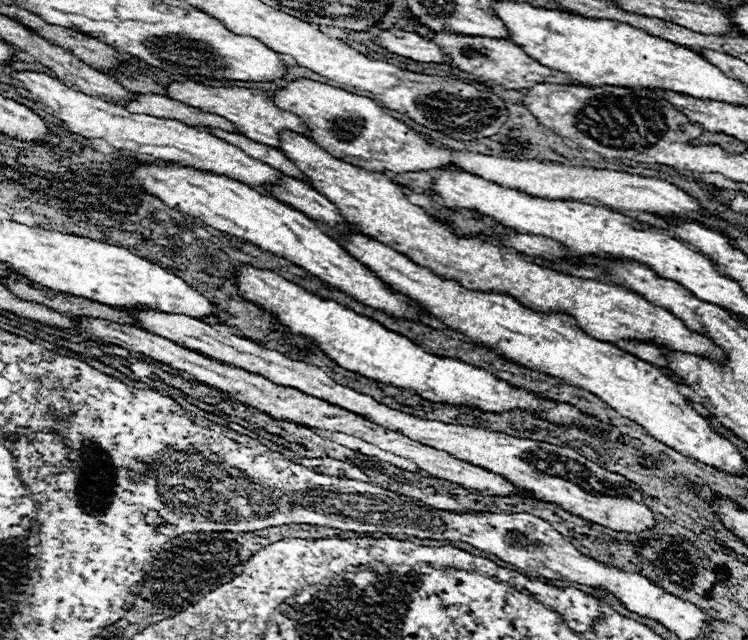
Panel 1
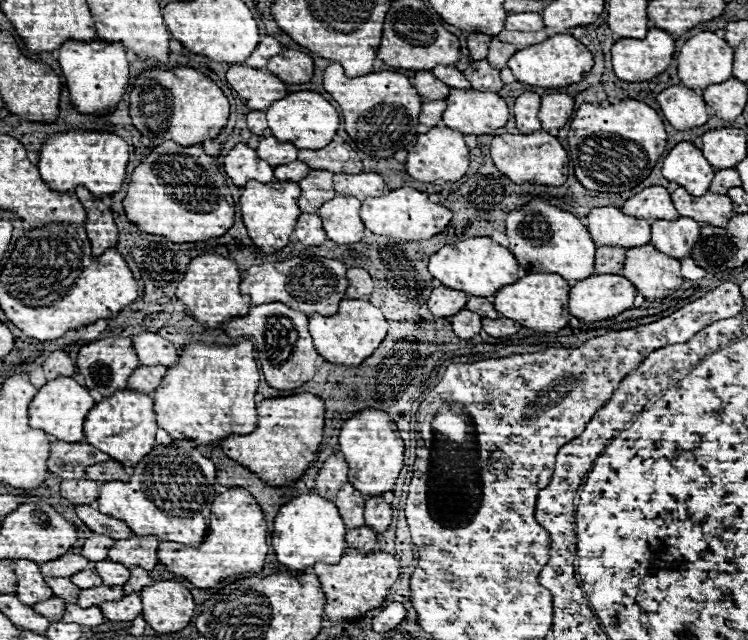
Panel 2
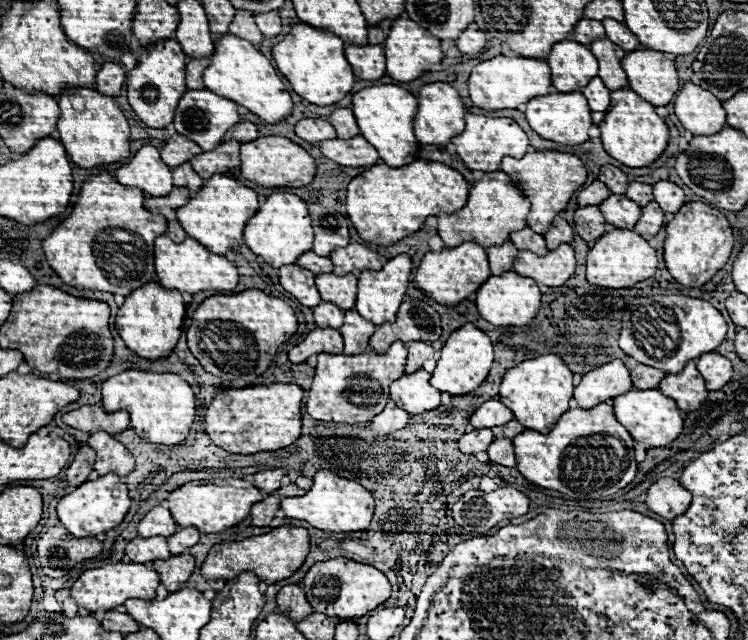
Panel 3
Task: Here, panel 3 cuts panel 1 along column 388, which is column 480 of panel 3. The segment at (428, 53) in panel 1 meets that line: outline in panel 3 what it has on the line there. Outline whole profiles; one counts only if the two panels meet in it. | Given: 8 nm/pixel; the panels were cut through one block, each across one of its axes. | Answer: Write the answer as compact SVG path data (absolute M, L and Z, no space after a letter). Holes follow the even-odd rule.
M470 24L468 30L464 30L456 40L456 46L464 54L478 54L482 48L486 48L486 34L476 24Z

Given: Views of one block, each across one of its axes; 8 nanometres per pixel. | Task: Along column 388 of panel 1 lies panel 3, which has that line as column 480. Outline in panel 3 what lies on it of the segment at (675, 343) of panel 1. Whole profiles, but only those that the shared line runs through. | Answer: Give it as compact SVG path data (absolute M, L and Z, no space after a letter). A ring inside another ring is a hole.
M486 172L470 188L468 204L460 212L438 216L438 236L444 240L446 248L460 246L462 242L476 242L482 248L490 248L508 242L510 232L516 232L518 228L526 228L530 202L510 182L512 180L504 172Z

